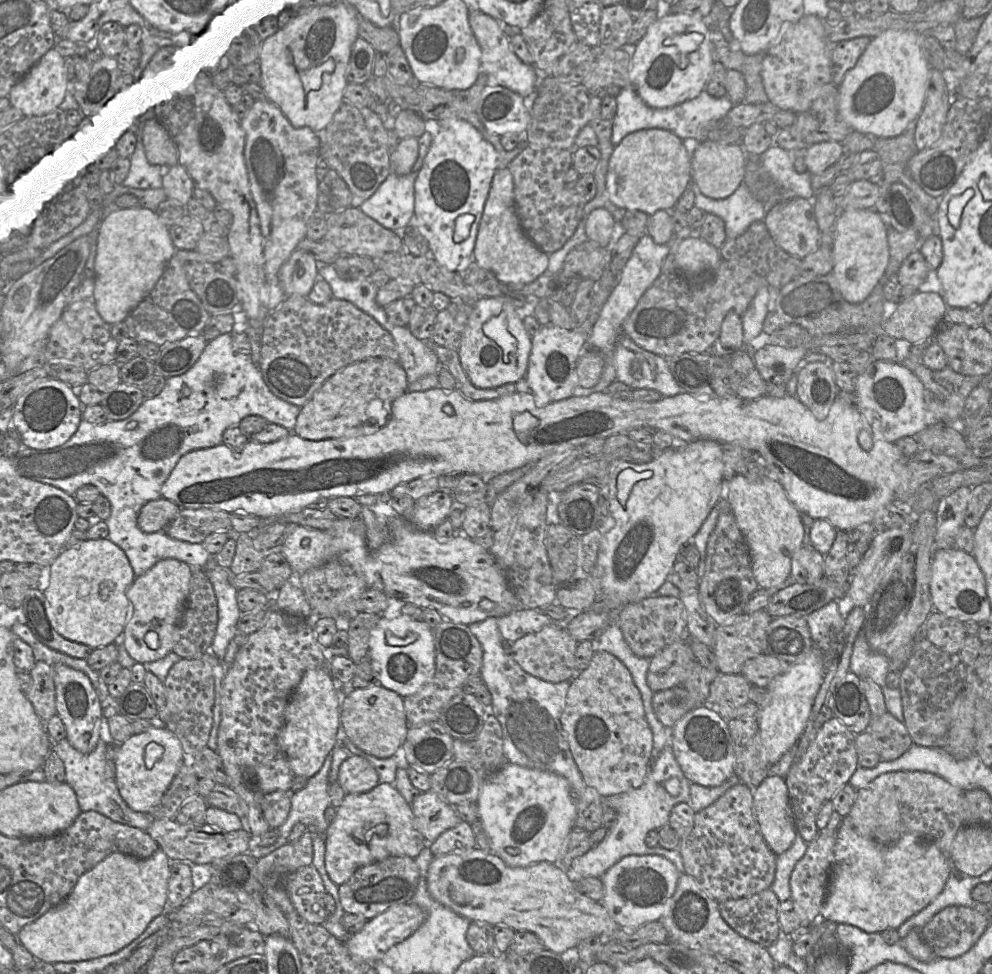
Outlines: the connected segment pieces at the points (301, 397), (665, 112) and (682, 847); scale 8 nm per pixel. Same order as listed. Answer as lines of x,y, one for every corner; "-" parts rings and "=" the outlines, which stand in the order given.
289,295
264,320
259,365
263,380
275,396
298,407
305,405
339,369
367,358
398,361
396,344
392,335
372,316
347,300
332,298
325,304
315,304
305,296
=
633,86
621,88
616,96
617,112
612,120
611,142
619,144
628,134
642,129
664,129
672,132
685,143
698,144
706,140
707,135
718,128
720,121
736,105
727,96
713,97
706,88
700,94
678,105
666,108
648,106
637,94
=
744,783
728,789
713,804
695,813
691,833
680,840
678,847
684,873
692,876
715,901
734,900
751,896
771,887
775,874
776,855
766,844
753,808
753,790

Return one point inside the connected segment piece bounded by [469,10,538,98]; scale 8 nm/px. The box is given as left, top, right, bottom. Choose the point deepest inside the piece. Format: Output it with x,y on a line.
503,68

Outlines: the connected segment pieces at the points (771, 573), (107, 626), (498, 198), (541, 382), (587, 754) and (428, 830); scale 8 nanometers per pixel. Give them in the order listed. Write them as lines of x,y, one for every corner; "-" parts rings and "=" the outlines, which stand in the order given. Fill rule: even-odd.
735,475
727,482
723,500
742,532
758,586
780,590
780,585
791,573
793,555
803,545
801,512
788,498
780,483
769,478
=
107,538
85,539
64,548
50,567
49,586
43,593
55,630
92,650
115,643
130,616
128,591
136,578
123,550
=
507,168
496,171
480,220
473,258
481,268
491,272
504,284
528,284
546,270
549,255
538,248
522,230
515,211
514,182
=
551,323
543,325
532,337
525,378
538,407
573,395
578,385
577,362
581,353
587,348
587,339
587,331
576,328
562,329
=
594,651
589,665
570,682
560,720
574,761
588,787
601,796
612,796
643,784
652,762
653,733
645,716
641,693
628,668
616,656
=
432,790
419,793
411,803
411,808
414,826
426,842
434,842
444,831
462,821
453,806

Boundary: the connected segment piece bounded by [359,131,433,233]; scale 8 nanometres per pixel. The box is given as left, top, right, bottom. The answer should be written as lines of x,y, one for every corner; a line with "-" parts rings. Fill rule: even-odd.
424,132
418,138
418,157
409,174
399,176
391,172
378,189
360,206
359,209
386,229
400,232
414,219
414,186
419,170
431,146
433,136

